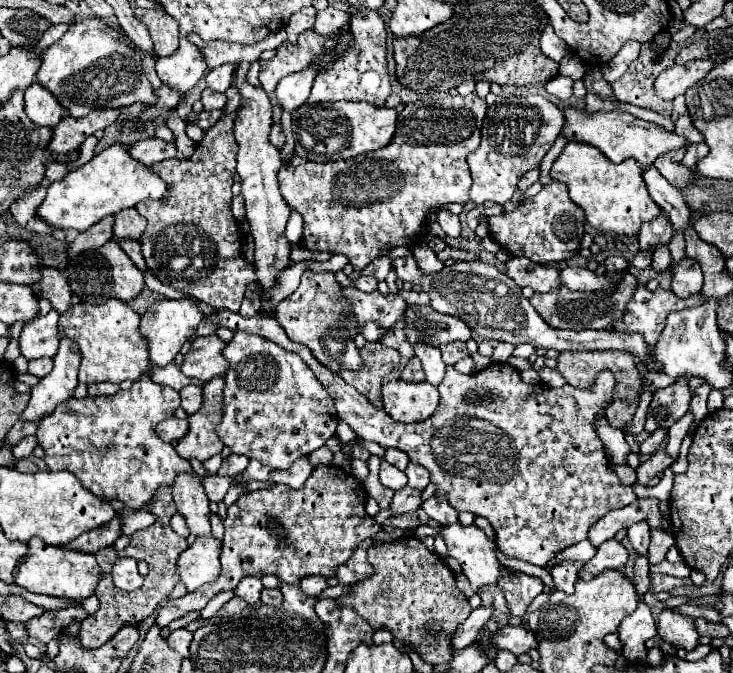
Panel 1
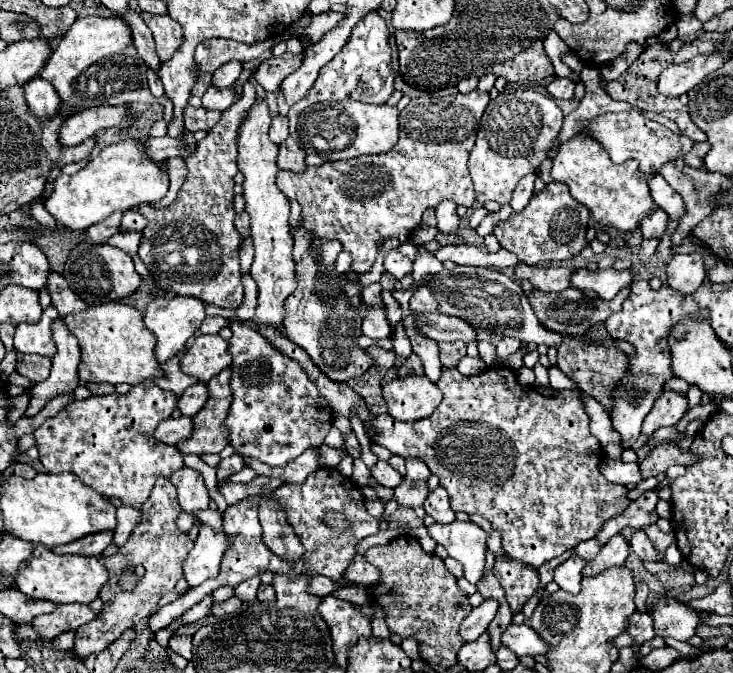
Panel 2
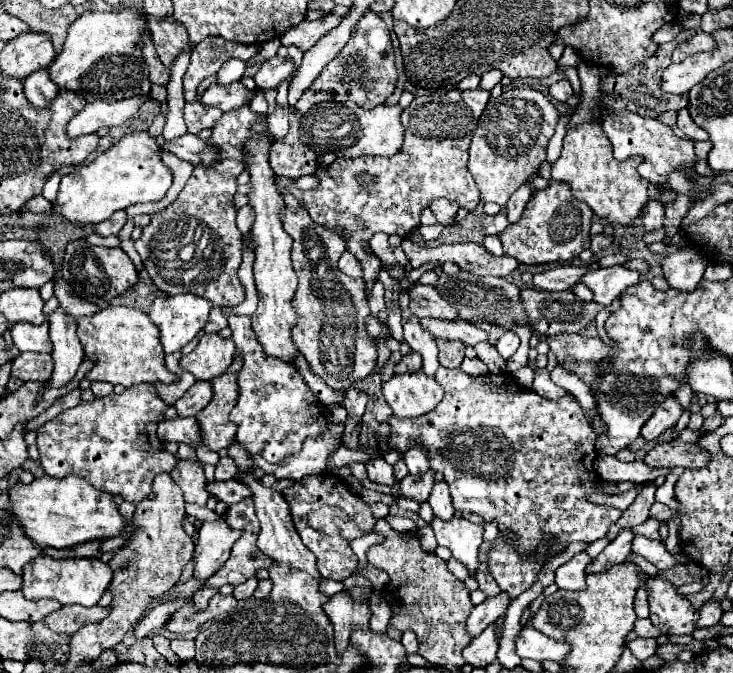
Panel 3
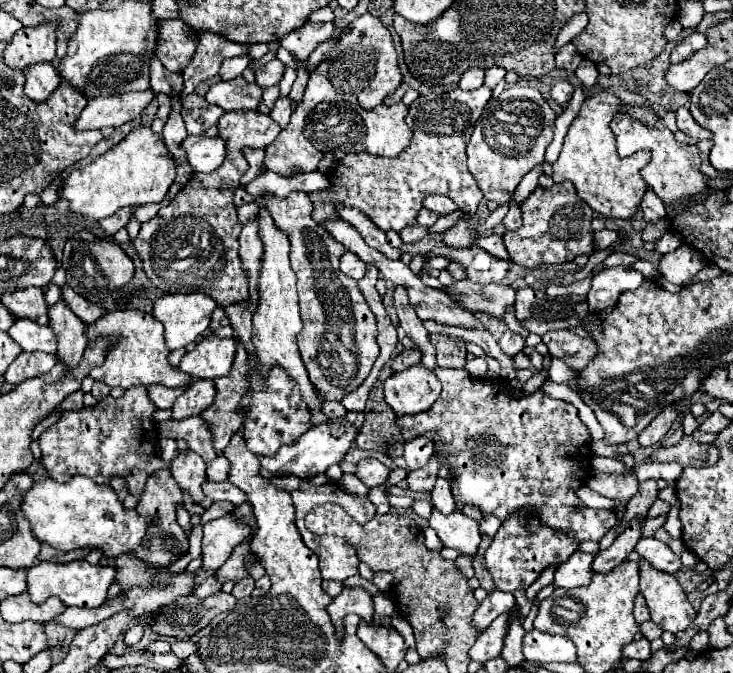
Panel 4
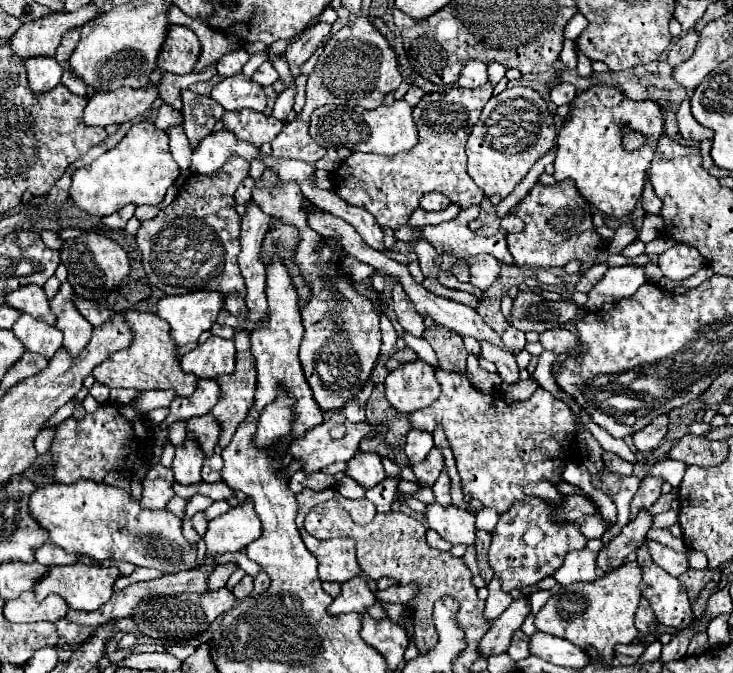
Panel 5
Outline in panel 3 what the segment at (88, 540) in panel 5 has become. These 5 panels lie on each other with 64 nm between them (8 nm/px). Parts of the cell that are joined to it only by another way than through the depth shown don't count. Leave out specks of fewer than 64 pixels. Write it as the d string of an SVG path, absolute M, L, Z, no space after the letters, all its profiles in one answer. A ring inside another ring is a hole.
M74 474L66 478L42 476L30 484L16 482L10 488L8 498L8 514L22 524L24 534L38 546L72 548L88 540L106 540L120 532L124 532L128 540L136 528L120 516L118 506L108 492L96 490L88 484L88 480Z

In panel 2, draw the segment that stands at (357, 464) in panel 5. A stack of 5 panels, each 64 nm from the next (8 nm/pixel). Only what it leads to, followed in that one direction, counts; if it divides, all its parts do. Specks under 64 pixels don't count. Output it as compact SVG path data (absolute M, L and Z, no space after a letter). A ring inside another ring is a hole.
M378 460L378 464L372 468L372 476L376 478L378 484L386 486L386 488L396 488L400 484L400 480L404 480L402 474L398 474L388 462Z

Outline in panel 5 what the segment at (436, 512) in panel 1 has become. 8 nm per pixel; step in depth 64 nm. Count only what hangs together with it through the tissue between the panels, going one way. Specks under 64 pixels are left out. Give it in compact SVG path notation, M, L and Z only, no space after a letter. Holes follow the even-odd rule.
M442 472L442 474L438 476L438 480L436 480L434 486L432 486L432 492L434 492L436 502L438 502L440 506L444 506L444 508L452 506L452 500L450 500L450 478L448 478L446 472Z

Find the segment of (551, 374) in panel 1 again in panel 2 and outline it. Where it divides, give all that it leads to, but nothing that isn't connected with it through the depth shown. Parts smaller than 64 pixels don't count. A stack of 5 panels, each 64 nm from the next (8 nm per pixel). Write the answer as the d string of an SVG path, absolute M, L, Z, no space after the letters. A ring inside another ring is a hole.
M550 366L550 368L548 368L548 378L550 378L550 386L552 386L554 390L576 388L576 384L574 384L568 376L564 376L564 374L560 372L560 368L556 368L556 366Z

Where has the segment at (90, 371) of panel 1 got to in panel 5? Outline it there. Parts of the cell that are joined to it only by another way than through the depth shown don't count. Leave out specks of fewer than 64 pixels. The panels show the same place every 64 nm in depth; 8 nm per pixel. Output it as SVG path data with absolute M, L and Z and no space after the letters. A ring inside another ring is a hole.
M126 310L122 314L124 314L124 322L130 324L132 344L112 354L106 362L102 362L92 372L92 376L110 388L134 388L134 390L150 390L150 388L168 390L170 388L178 396L190 396L196 388L198 378L180 370L176 346L168 338L168 324L160 320L156 314L148 314L148 312Z

